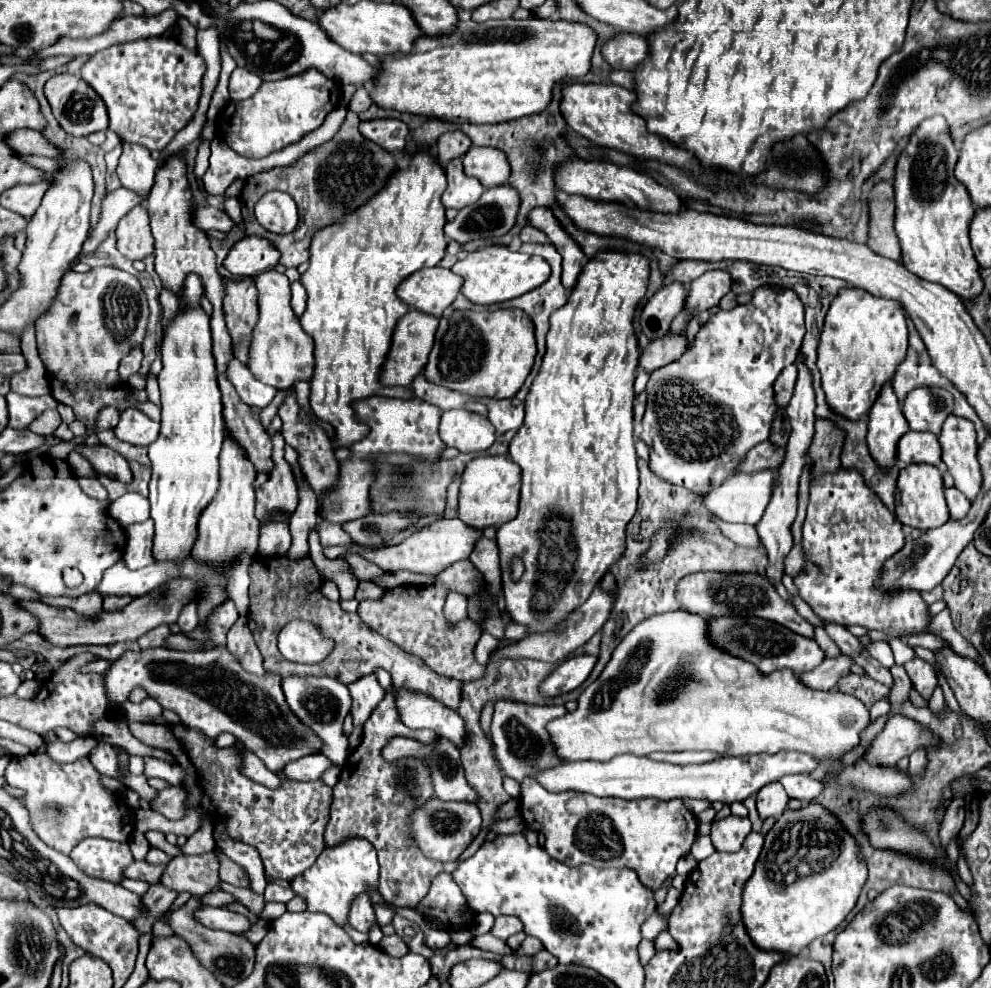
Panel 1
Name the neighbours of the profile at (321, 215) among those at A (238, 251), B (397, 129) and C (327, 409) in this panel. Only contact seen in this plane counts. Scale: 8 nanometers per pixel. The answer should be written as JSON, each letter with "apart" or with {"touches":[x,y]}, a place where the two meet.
{"A":{"touches":[269,241]},"B":{"touches":[371,140]},"C":{"touches":[348,214]}}

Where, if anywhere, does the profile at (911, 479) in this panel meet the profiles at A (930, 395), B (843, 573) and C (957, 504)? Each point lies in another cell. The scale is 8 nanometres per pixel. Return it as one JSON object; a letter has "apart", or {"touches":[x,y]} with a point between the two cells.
{"A":"apart","B":{"touches":[900,521]},"C":{"touches":[946,503]}}

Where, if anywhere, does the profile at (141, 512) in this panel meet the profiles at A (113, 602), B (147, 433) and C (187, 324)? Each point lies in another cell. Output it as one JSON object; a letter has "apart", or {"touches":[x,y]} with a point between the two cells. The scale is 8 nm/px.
{"A":"apart","B":"apart","C":{"touches":[149,507]}}

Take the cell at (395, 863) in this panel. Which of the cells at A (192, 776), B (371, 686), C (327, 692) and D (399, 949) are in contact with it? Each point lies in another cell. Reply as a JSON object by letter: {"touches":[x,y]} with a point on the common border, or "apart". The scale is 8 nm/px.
{"A":{"touches":[328,818]},"B":{"touches":[374,709]},"C":{"touches":[346,759]},"D":"apart"}

